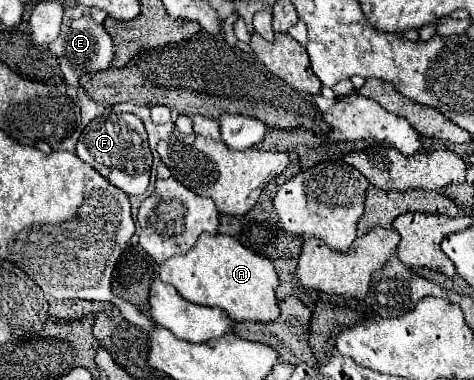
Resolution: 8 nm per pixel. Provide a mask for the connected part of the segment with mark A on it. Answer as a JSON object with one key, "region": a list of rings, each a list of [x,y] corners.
{"region":[[[222,233],[200,235],[196,245],[184,253],[168,259],[157,267],[163,282],[174,285],[186,301],[220,307],[238,321],[274,321],[280,315],[274,291],[278,287],[278,273],[270,259],[250,251],[238,239]]]}

